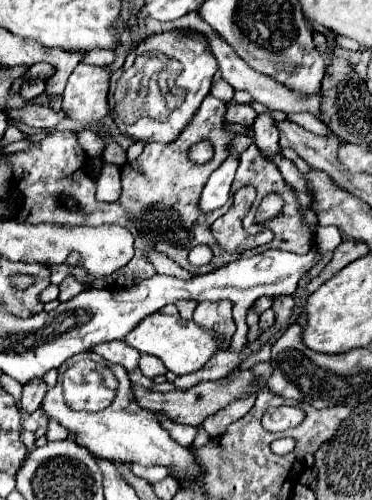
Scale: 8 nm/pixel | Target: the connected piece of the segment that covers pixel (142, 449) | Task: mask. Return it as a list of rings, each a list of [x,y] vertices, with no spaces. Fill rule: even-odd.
[[[92,351],[79,353],[73,358],[73,360],[66,360],[58,368],[58,378],[61,376],[61,380],[57,382],[55,388],[51,388],[47,394],[45,394],[45,400],[43,400],[43,406],[41,410],[49,416],[49,418],[55,418],[61,426],[65,426],[73,436],[77,436],[77,442],[81,446],[87,446],[93,454],[97,454],[99,458],[103,460],[111,460],[111,462],[125,462],[125,464],[141,464],[141,466],[165,466],[169,470],[169,476],[173,476],[175,480],[179,482],[185,482],[185,484],[197,484],[201,482],[201,476],[203,476],[203,468],[199,466],[199,462],[195,460],[193,452],[181,444],[177,444],[169,432],[159,424],[157,416],[151,412],[151,410],[141,410],[141,406],[137,406],[135,398],[133,398],[133,392],[131,392],[131,380],[129,380],[129,374],[127,370],[121,365],[113,365],[107,363],[101,356],[95,354]],[[91,359],[96,362],[106,364],[116,377],[119,377],[119,388],[117,389],[117,396],[115,400],[111,402],[111,406],[107,406],[105,410],[101,412],[75,412],[71,410],[65,402],[63,402],[63,392],[61,392],[62,375],[67,370],[69,365],[75,362]]]

